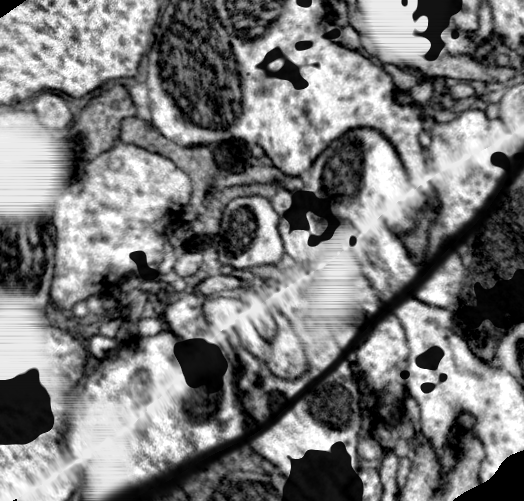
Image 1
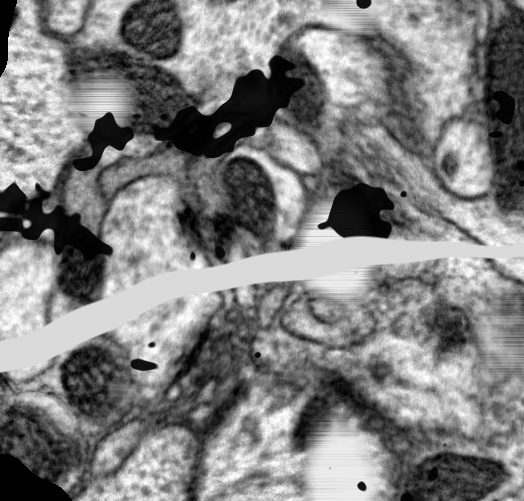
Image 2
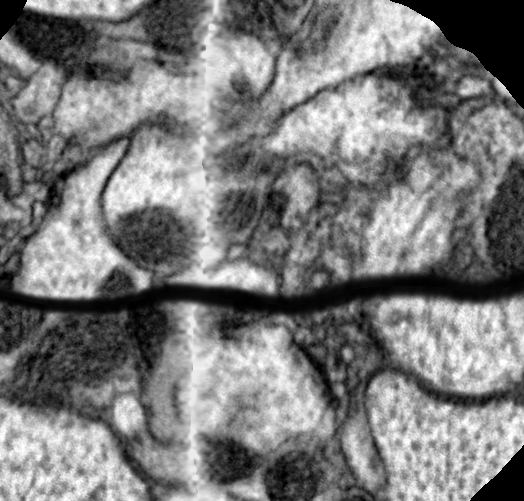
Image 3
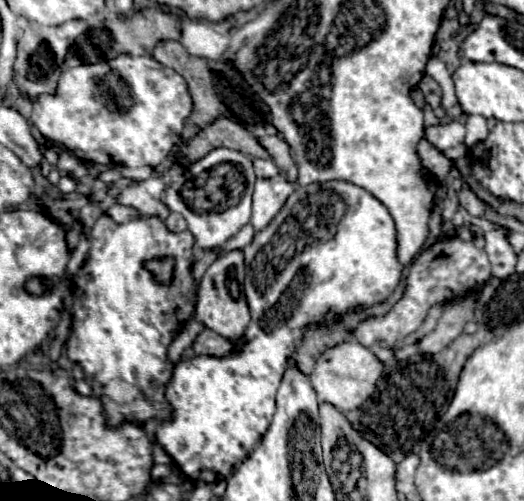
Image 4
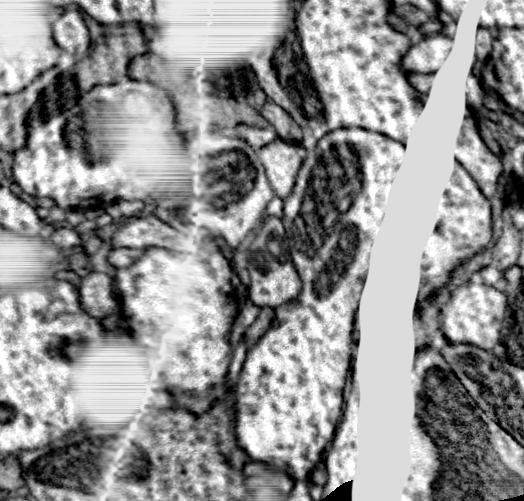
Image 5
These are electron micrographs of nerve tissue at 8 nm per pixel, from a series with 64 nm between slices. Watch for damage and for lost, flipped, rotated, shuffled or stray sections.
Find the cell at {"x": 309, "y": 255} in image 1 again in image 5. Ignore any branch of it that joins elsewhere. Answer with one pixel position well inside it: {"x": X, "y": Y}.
{"x": 281, "y": 161}

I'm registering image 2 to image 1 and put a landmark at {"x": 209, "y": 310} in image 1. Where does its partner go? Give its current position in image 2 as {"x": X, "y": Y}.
{"x": 288, "y": 322}

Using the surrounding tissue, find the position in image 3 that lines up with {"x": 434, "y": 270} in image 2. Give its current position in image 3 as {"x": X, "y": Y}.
{"x": 325, "y": 149}

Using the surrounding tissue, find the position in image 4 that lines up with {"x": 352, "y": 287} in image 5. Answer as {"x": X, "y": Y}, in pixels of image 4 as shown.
{"x": 293, "y": 336}

